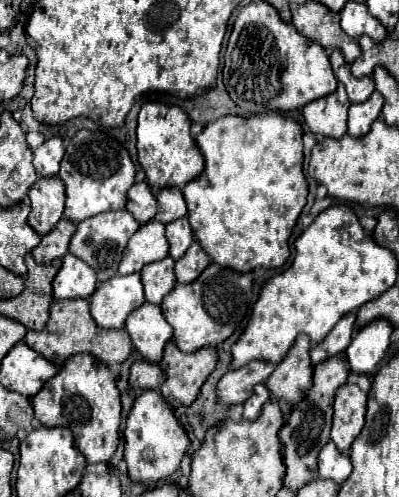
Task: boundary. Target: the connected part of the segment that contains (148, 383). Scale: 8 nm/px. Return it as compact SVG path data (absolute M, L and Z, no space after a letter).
M139 360L131 366L131 378L129 378L129 384L133 388L141 388L141 390L149 390L149 388L159 388L161 384L165 382L165 374L161 370L159 364L153 364L153 362L145 362L145 360Z

